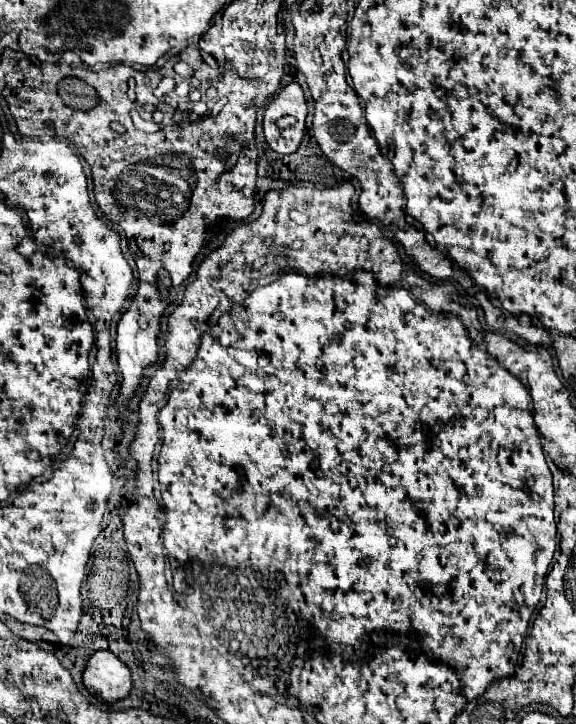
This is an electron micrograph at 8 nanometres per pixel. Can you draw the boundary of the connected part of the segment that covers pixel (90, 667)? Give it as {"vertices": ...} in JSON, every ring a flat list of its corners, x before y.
{"vertices":[[98,650,88,658,82,682,94,698,102,698,106,702,126,698,132,688,130,670,108,650]]}

